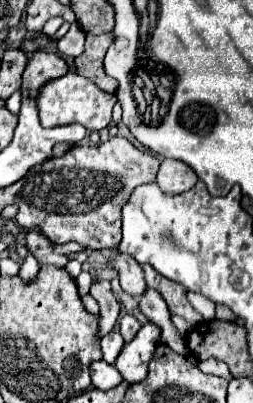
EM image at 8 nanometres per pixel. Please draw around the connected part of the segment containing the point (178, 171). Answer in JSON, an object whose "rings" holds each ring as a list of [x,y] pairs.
{"rings":[[[163,159],[157,175],[157,185],[165,193],[183,193],[197,183],[197,173],[183,161]]]}

